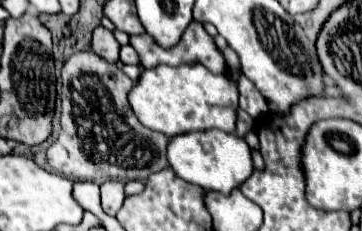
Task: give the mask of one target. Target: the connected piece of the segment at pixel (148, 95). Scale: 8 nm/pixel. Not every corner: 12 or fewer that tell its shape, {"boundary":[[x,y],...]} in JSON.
{"boundary":[[202,64],[142,70],[130,106],[166,136],[236,130],[238,88]]}

